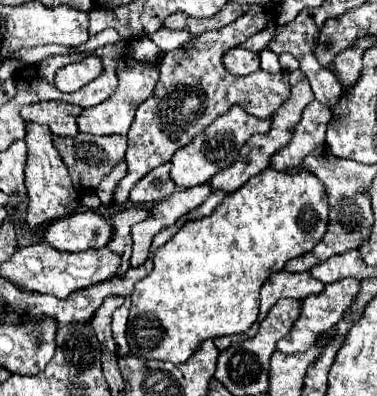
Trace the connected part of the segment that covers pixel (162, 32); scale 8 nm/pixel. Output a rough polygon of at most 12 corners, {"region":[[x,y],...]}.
{"region":[[159,29],[153,35],[161,51],[173,51],[191,41],[189,31]]}

